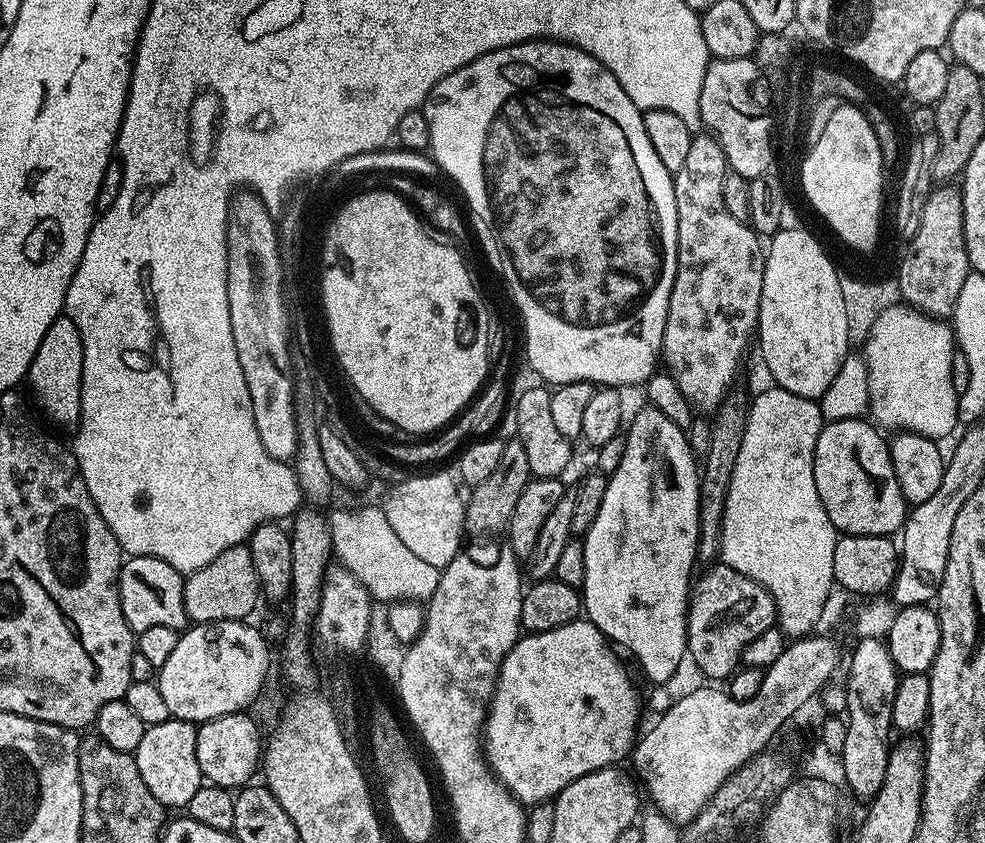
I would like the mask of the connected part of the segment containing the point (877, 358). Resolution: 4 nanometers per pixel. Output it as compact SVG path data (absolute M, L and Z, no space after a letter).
M907 306L881 307L866 341L866 347L868 384L872 390L870 412L871 415L877 416L875 419L881 425L894 424L897 429L918 432L933 438L948 436L958 428L958 395L951 382L954 332L943 319L925 316Z

